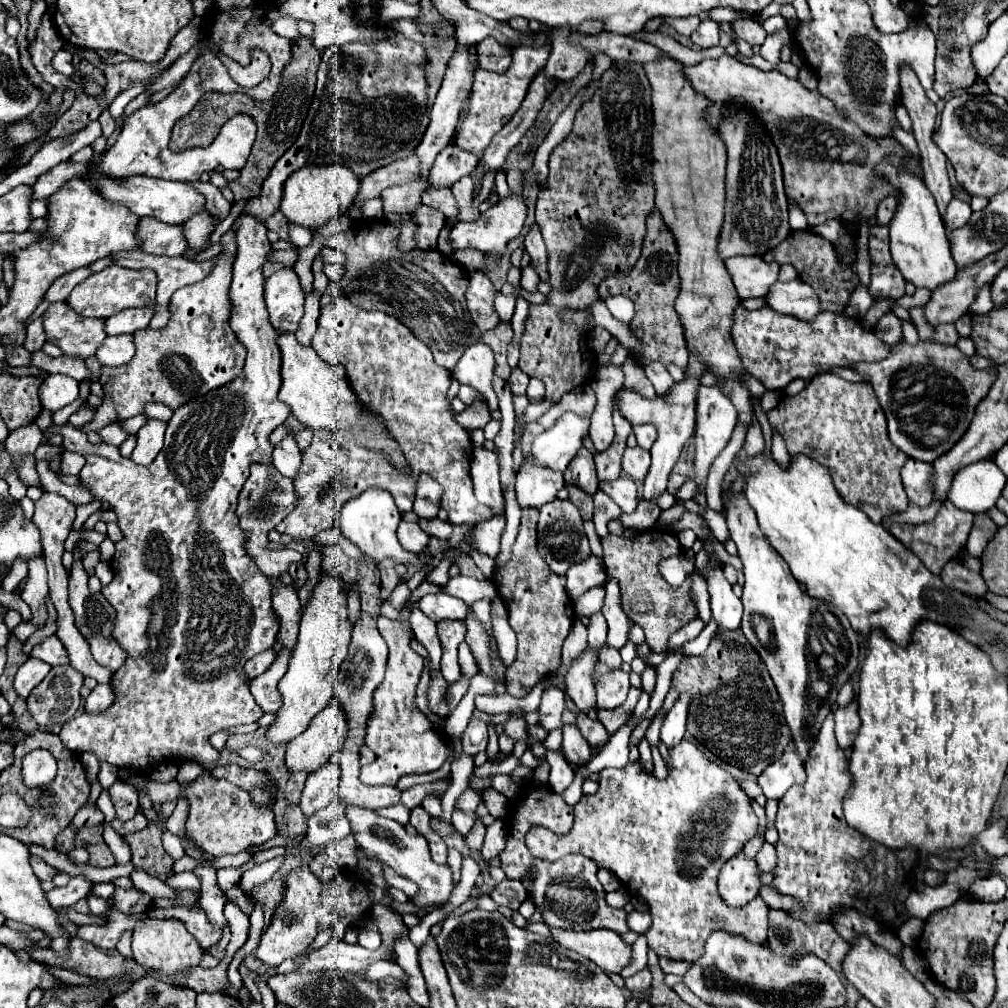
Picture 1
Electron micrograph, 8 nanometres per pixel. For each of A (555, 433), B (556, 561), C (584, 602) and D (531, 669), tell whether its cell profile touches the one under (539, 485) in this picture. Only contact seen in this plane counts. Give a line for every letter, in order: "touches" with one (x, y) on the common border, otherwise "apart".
A: touches (547, 466)
B: touches (547, 502)
C: apart
D: touches (530, 507)

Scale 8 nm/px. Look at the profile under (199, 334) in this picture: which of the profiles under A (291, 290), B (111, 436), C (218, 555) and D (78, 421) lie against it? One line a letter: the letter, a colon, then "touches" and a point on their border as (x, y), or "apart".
A: apart
B: touches (107, 424)
C: touches (230, 328)
D: touches (89, 422)

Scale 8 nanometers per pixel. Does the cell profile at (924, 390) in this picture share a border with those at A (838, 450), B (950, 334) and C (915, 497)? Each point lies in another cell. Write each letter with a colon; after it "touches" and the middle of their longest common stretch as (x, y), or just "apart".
A: touches (885, 419)
B: touches (943, 343)
C: touches (919, 460)

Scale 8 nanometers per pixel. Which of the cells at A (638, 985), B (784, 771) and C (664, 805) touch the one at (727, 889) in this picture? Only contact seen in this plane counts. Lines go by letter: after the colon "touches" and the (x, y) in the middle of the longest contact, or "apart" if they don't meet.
A: apart
B: apart
C: touches (721, 894)

